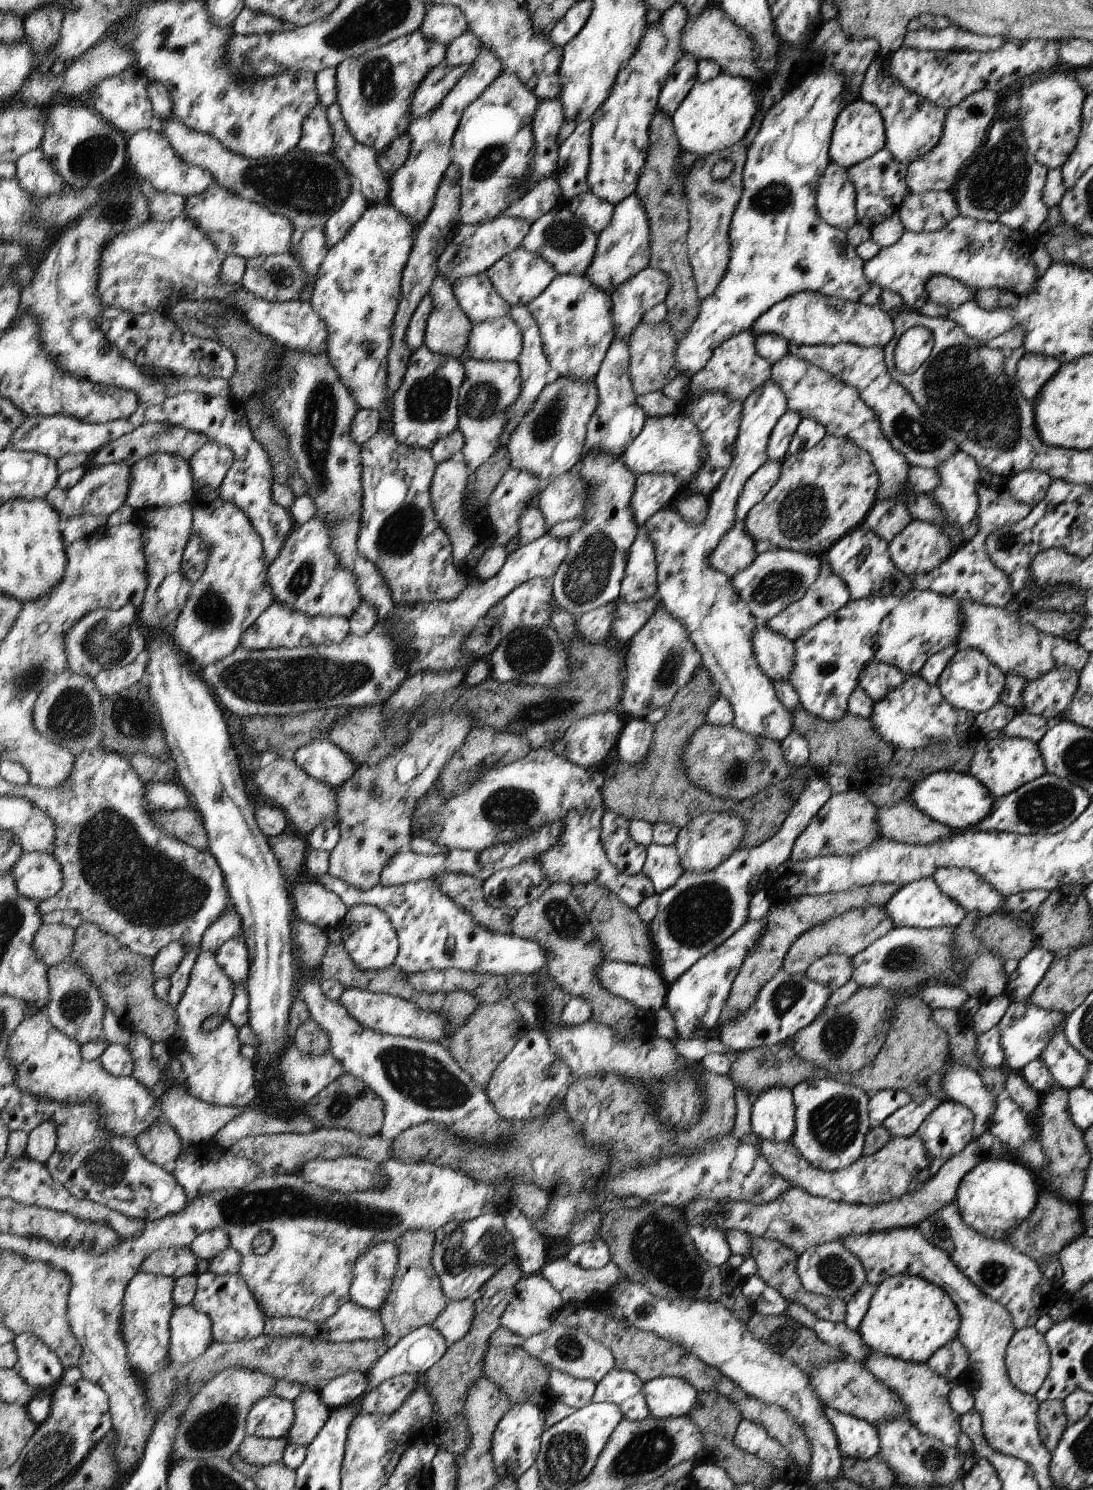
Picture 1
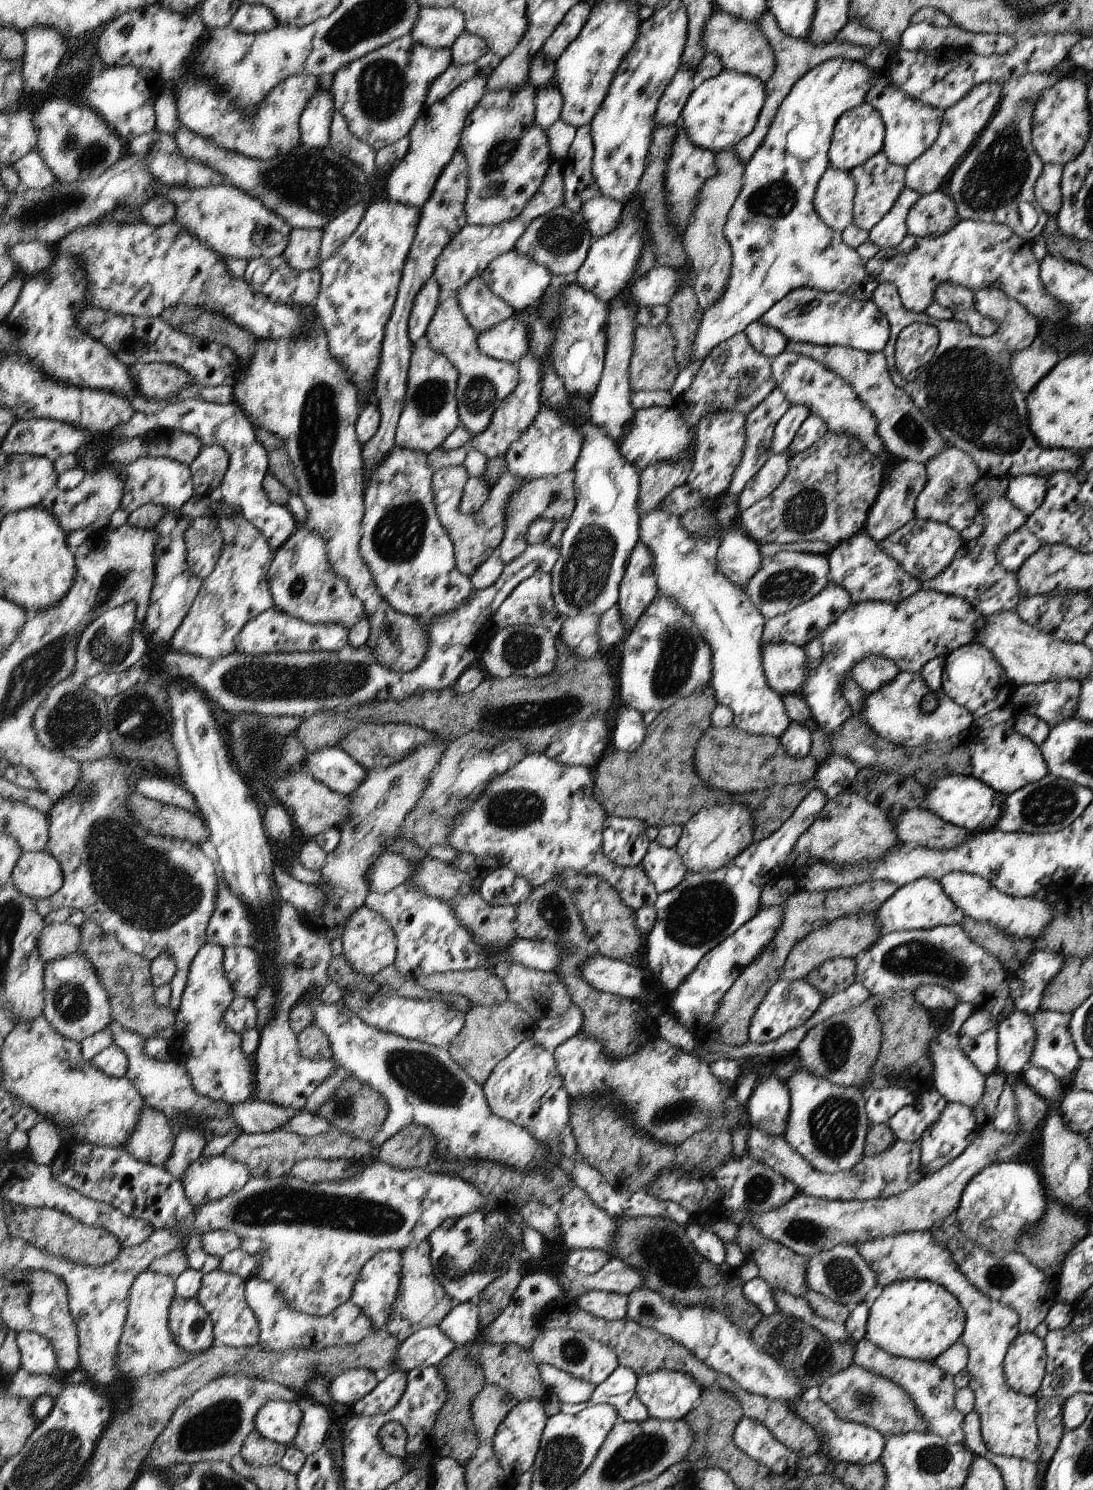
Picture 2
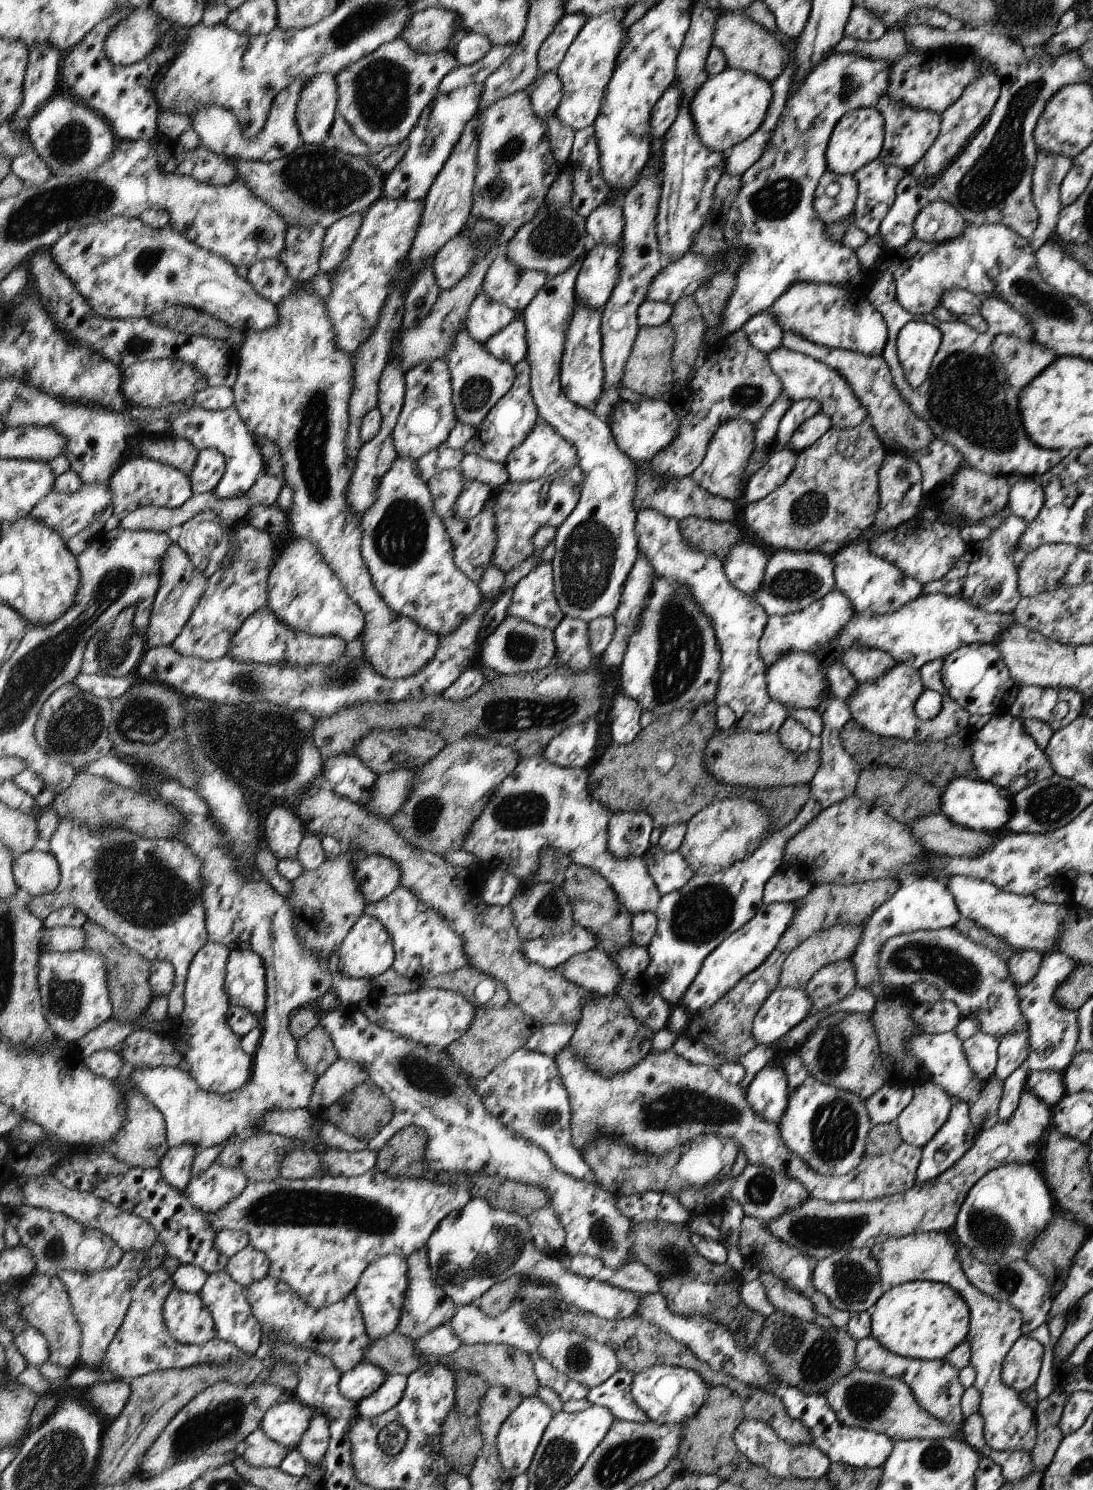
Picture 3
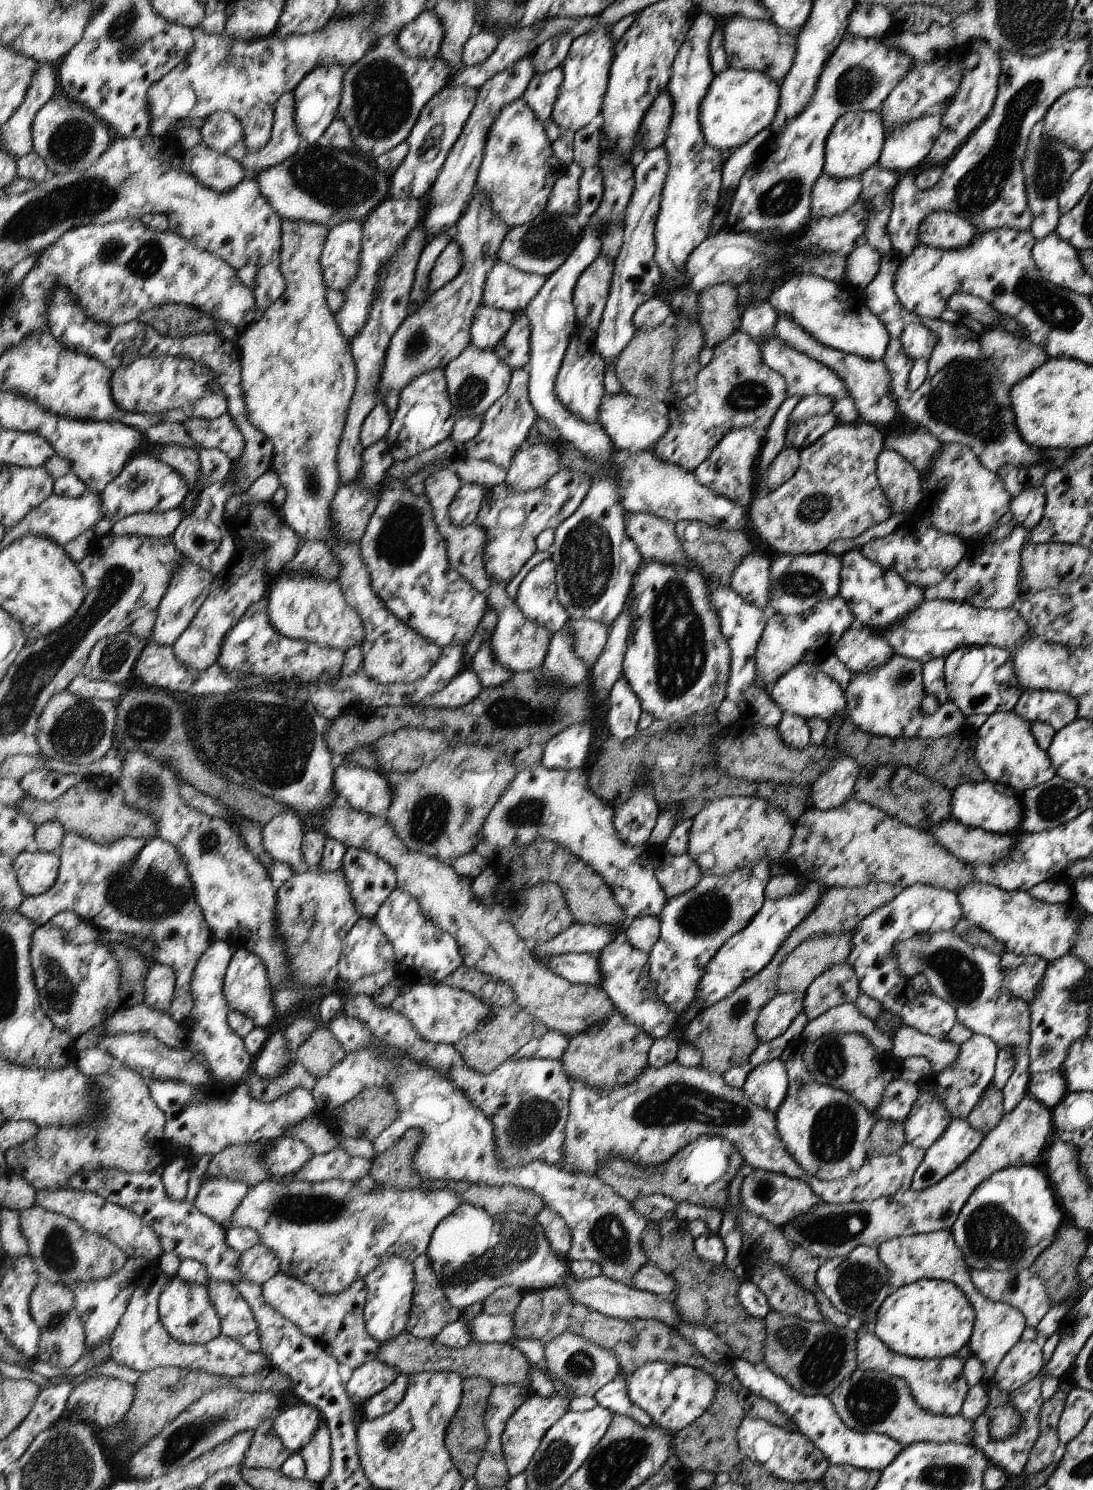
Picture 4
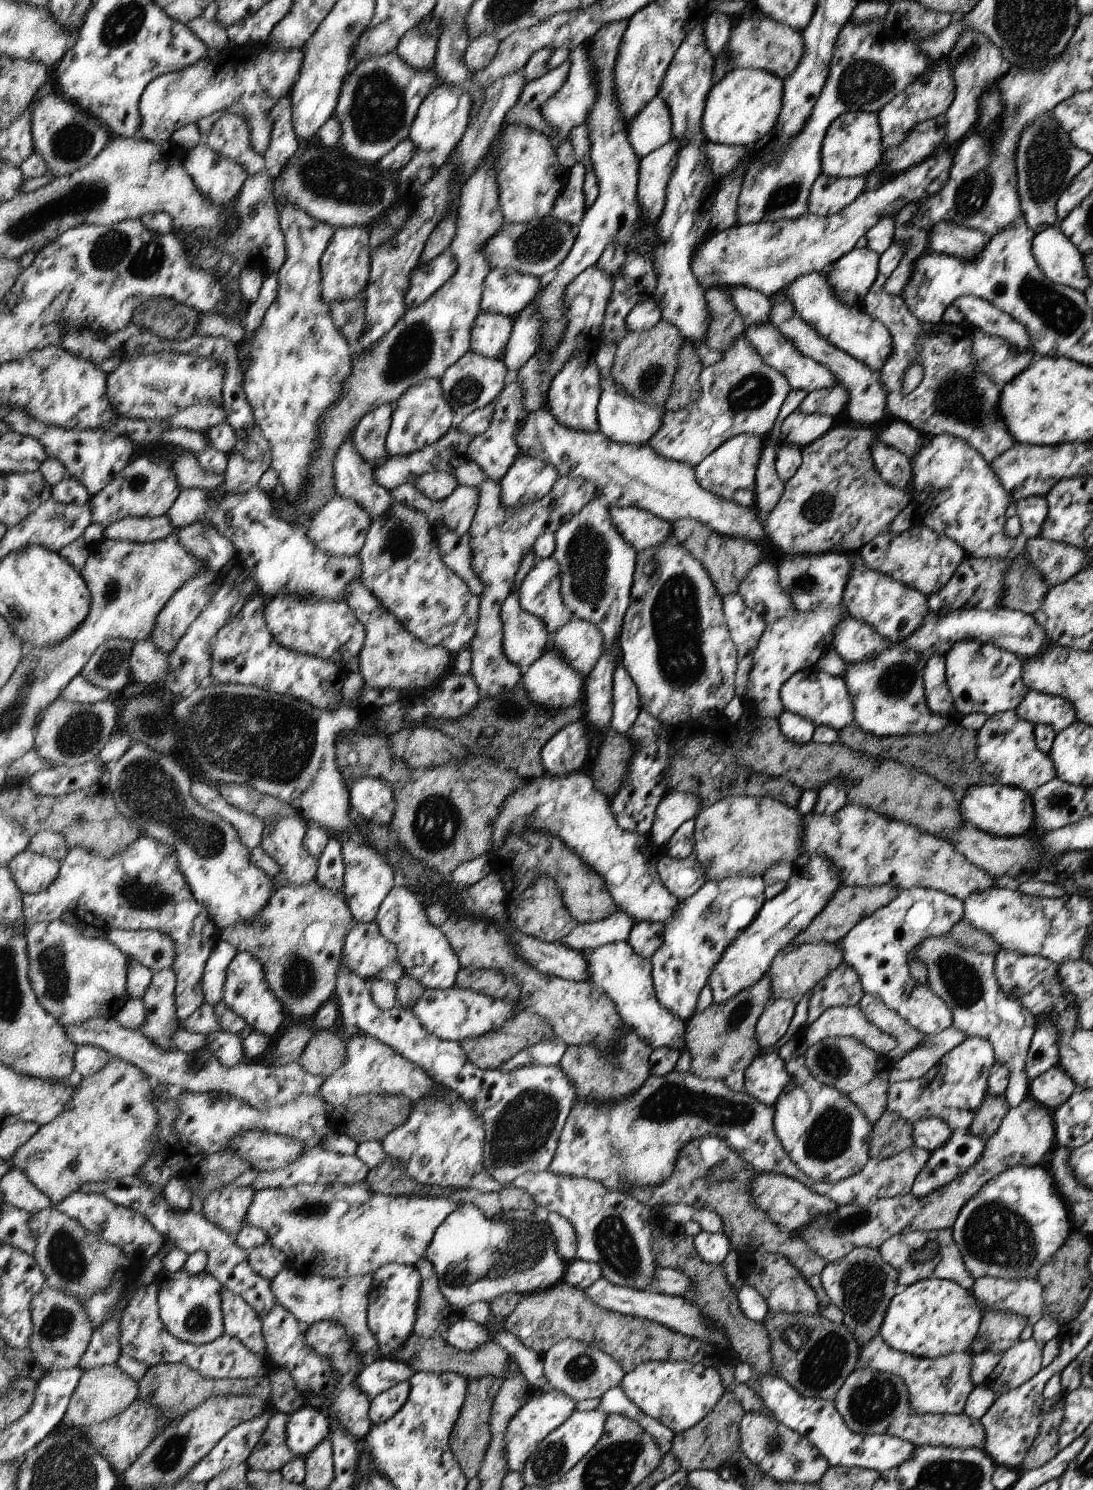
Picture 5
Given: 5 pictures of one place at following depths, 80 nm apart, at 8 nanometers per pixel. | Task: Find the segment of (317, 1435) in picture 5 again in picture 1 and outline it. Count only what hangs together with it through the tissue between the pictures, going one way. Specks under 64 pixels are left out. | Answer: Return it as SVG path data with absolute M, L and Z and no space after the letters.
M276 1395L264 1397L249 1412L246 1424L248 1435L268 1438L287 1438L296 1420L296 1404Z

